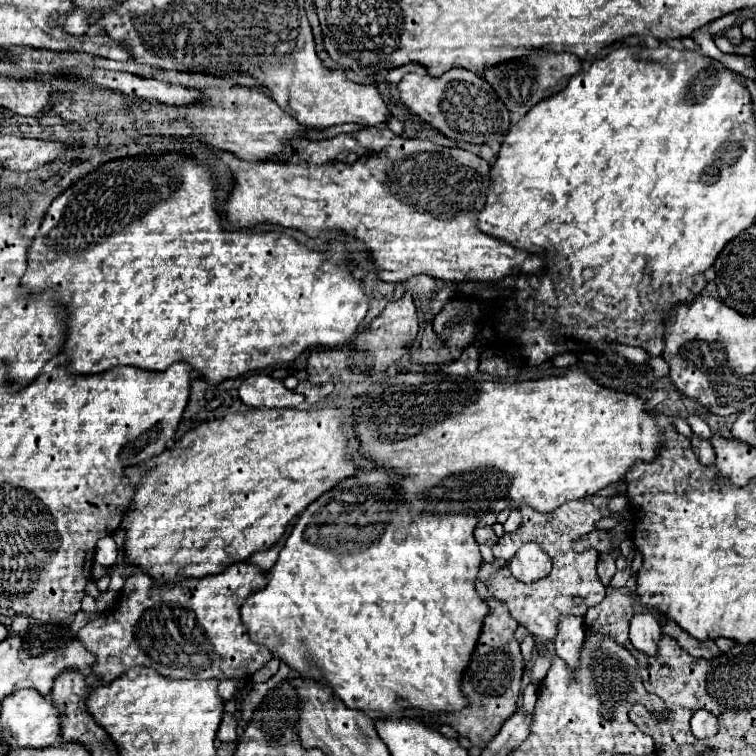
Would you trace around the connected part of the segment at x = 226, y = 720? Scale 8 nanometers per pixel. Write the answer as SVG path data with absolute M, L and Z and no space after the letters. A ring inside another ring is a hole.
M224 714L222 724L218 728L218 740L220 742L236 742L238 734L236 734L236 718L230 714Z

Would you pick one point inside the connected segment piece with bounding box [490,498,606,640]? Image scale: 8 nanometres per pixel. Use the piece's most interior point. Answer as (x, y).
(537, 606)

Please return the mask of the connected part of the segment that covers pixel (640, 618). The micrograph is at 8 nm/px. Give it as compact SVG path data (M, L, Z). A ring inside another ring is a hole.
M634 614L630 620L630 640L636 650L644 650L644 654L656 654L658 638L662 636L658 620L650 614Z

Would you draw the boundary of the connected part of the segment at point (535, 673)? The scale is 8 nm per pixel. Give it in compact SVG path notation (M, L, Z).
M538 656L538 660L536 660L536 662L534 662L534 666L532 666L530 682L538 686L538 684L544 680L544 676L546 676L548 668L550 668L550 660L548 660L548 658L544 658L544 656Z

